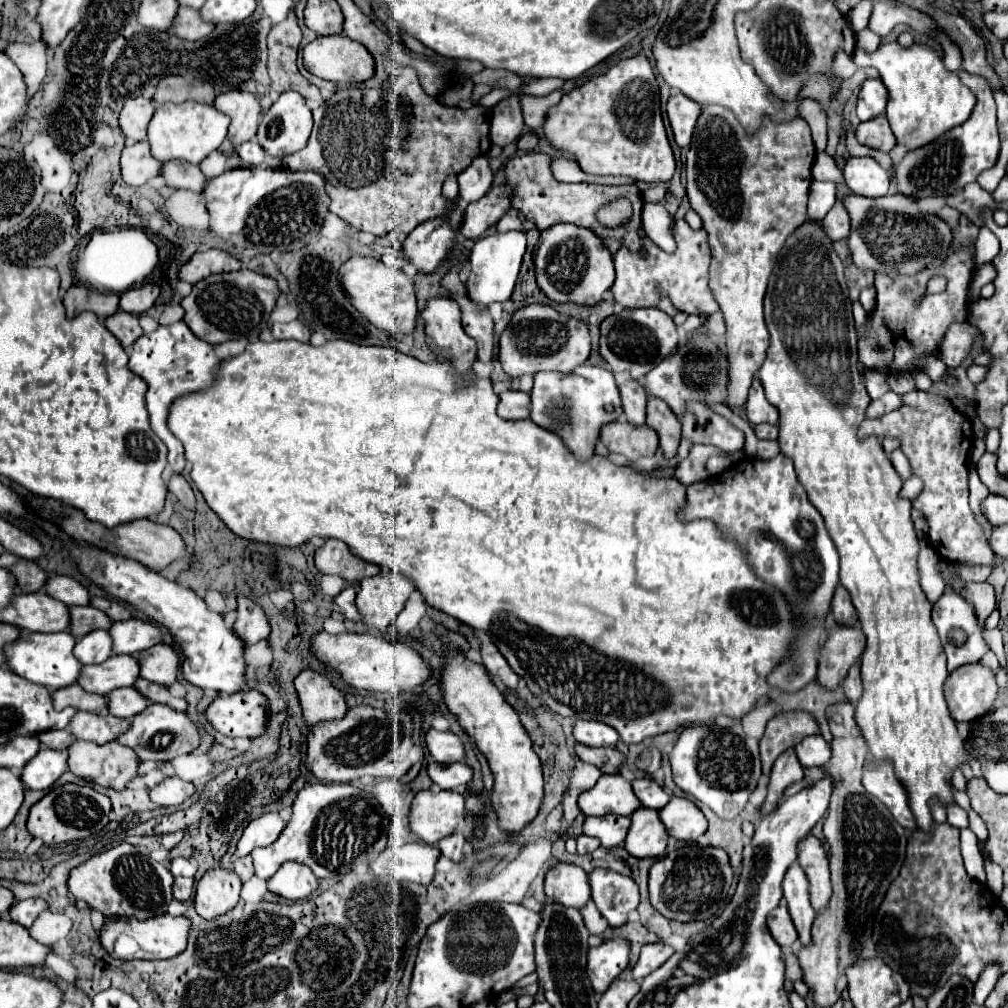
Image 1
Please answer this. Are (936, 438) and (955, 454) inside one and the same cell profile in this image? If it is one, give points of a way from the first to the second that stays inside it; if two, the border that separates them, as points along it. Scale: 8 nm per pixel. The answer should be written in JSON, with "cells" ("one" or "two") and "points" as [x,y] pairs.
{"cells":"one","points":[[943,453]]}

